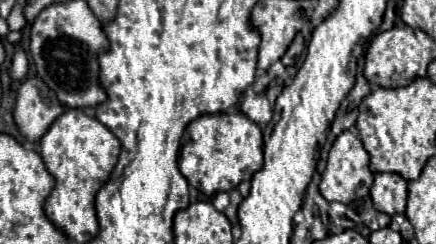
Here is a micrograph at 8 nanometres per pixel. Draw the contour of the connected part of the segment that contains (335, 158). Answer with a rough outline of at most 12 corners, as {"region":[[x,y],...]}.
{"region":[[345,130],[329,150],[319,190],[351,204],[369,194],[363,142]]}

